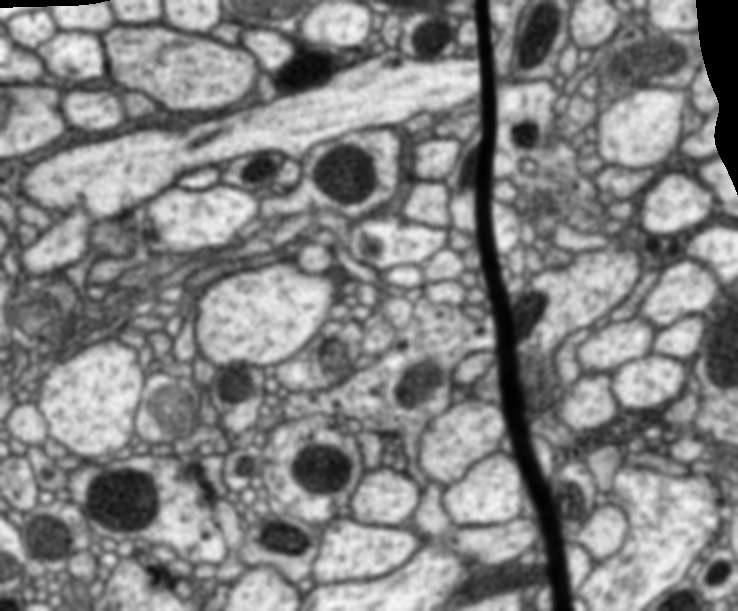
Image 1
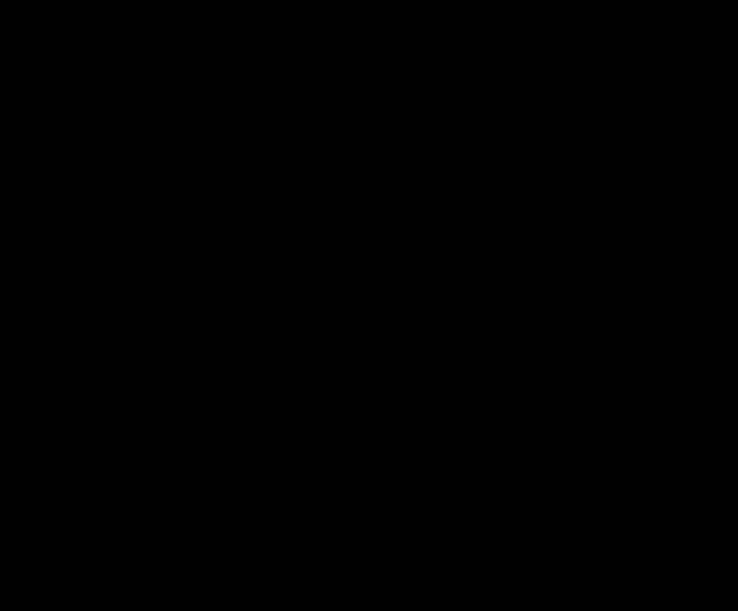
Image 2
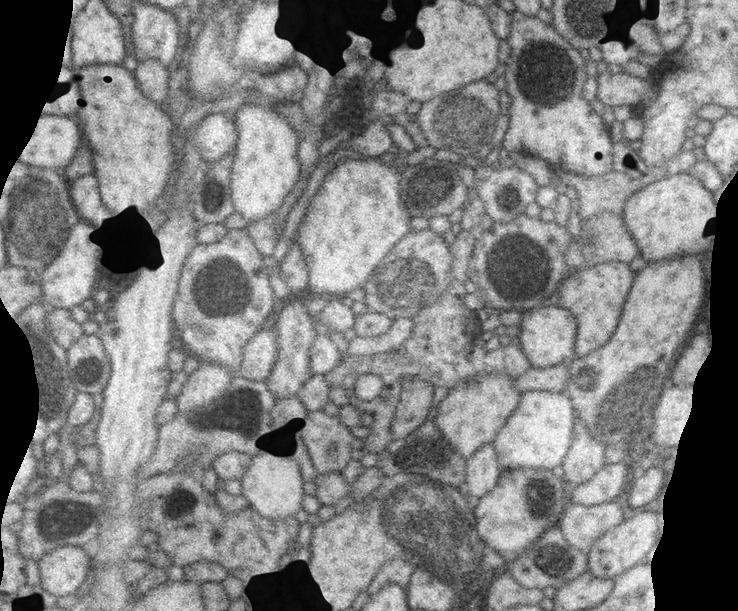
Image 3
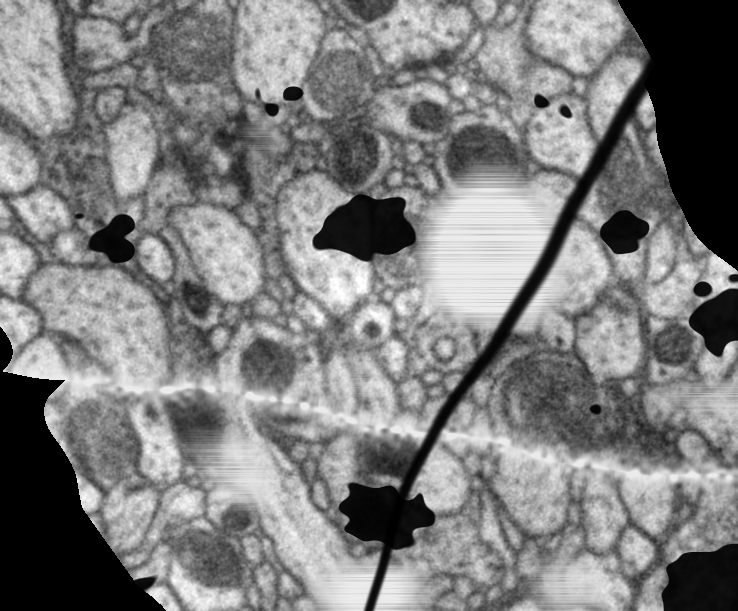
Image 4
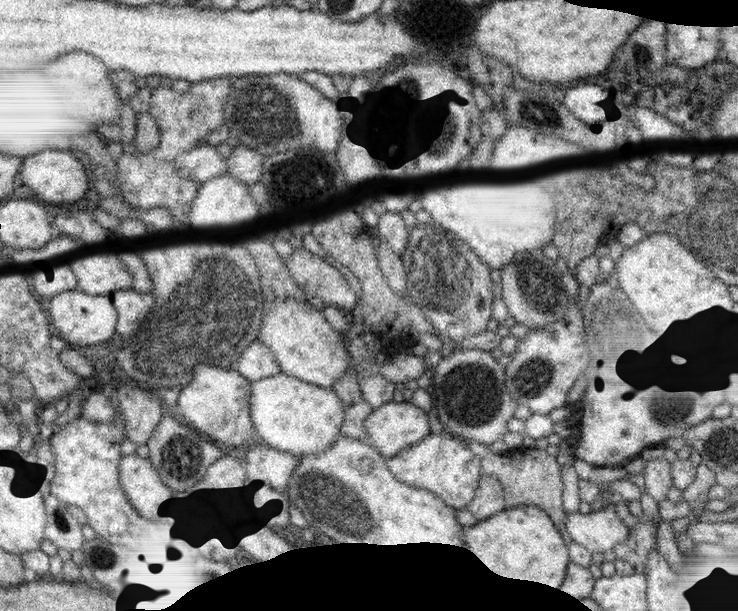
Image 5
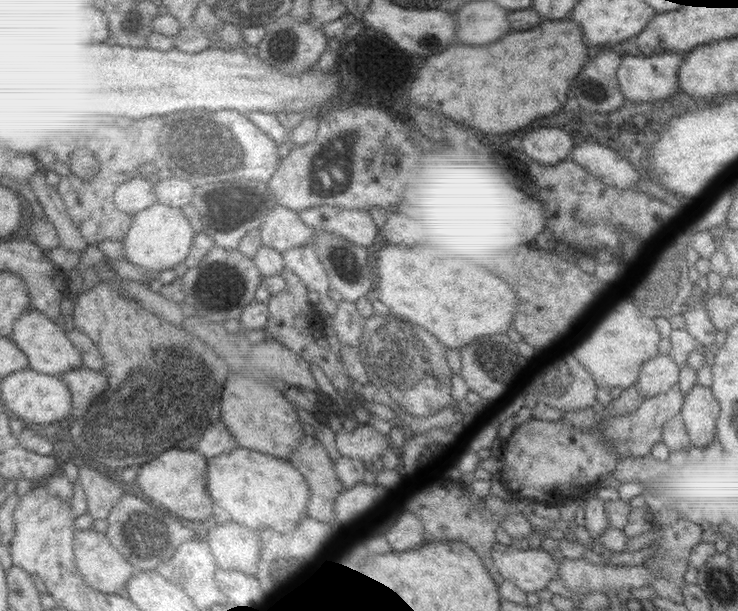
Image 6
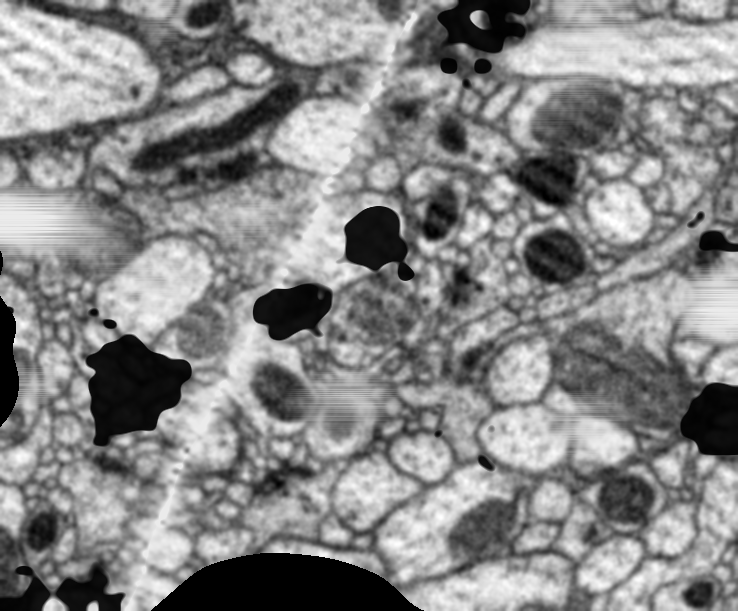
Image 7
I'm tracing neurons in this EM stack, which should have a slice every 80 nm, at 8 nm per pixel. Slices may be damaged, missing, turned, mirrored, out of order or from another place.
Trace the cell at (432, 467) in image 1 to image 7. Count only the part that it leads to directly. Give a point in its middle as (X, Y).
(520, 374)

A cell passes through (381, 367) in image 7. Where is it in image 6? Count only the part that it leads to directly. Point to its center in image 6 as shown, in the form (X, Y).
(293, 321)

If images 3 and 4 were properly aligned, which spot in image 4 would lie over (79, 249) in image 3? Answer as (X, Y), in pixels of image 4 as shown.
(150, 431)

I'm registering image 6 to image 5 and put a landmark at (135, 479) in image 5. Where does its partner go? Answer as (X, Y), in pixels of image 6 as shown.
(96, 551)

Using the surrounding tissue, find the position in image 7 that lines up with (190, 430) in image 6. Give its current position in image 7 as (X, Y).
(582, 393)

